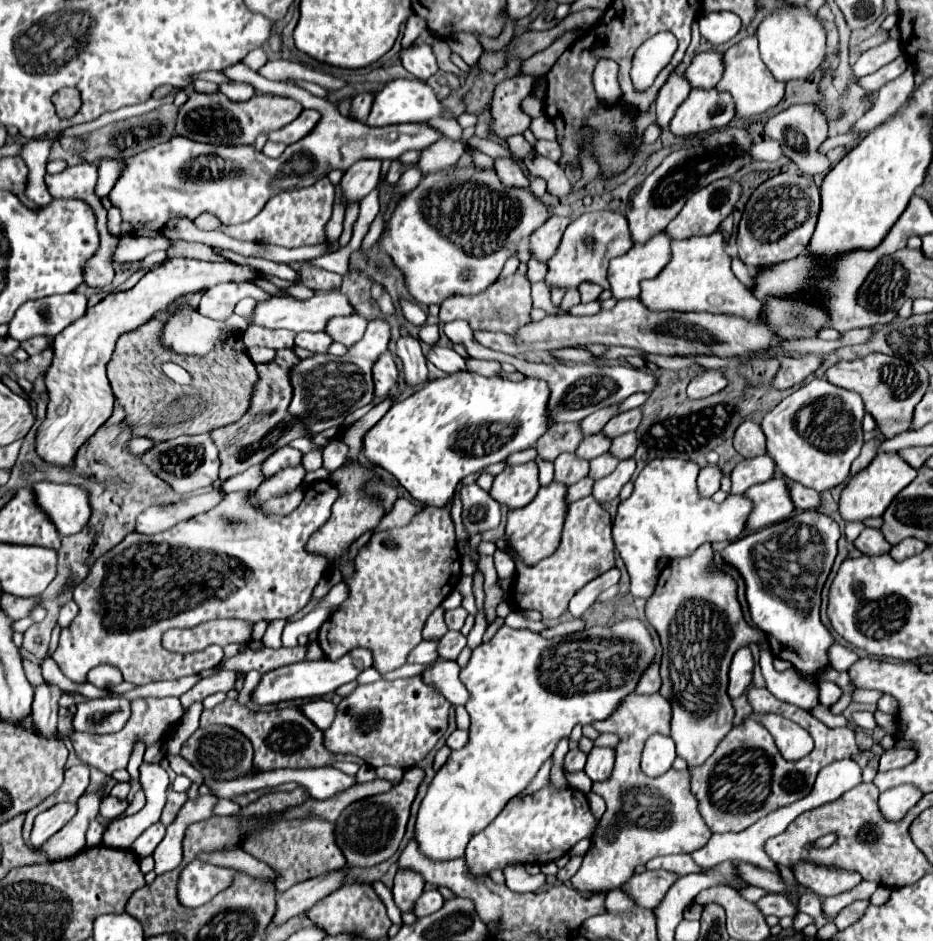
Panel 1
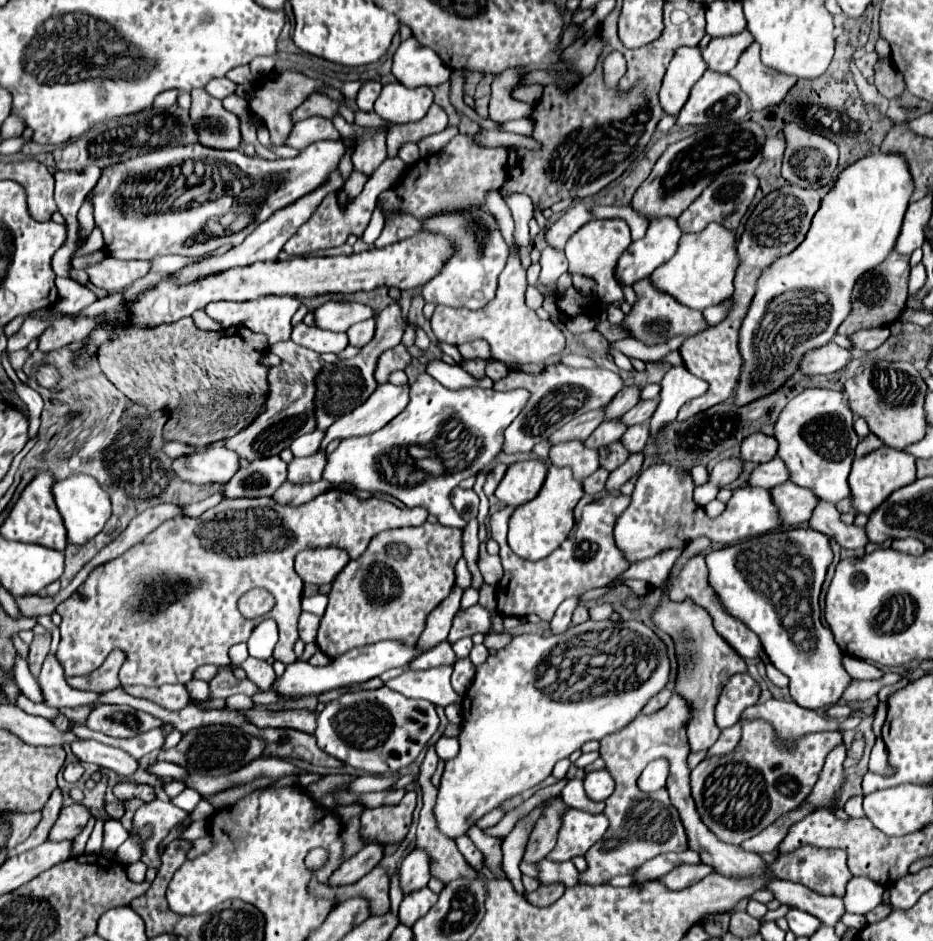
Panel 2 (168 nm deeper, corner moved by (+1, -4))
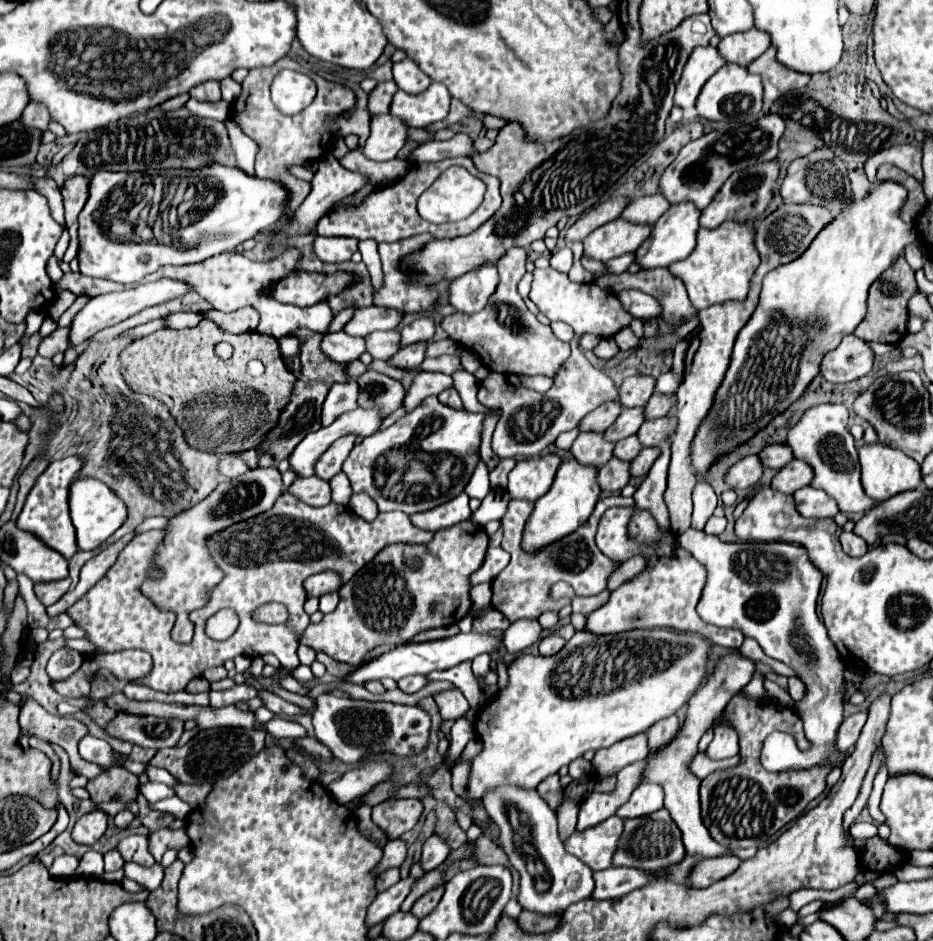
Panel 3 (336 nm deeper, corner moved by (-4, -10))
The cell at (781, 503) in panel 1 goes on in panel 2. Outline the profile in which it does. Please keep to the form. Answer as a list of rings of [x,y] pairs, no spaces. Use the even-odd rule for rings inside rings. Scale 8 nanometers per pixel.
[[[790,480],[774,486],[770,492],[784,528],[808,522],[814,506],[818,506],[818,498],[810,488],[802,488]]]

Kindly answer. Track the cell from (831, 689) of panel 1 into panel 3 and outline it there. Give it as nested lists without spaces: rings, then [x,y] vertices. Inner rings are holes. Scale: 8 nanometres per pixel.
[[[689,528],[677,536],[679,544],[691,552],[701,564],[707,568],[707,584],[703,588],[703,596],[697,604],[699,616],[715,626],[723,628],[737,628],[745,636],[759,642],[763,652],[769,658],[775,658],[783,664],[787,664],[805,684],[805,696],[795,704],[795,712],[799,712],[803,724],[805,724],[805,736],[811,740],[811,748],[807,752],[801,752],[795,745],[794,739],[787,733],[774,732],[769,735],[763,744],[761,752],[761,764],[771,770],[787,770],[787,768],[811,768],[823,762],[833,762],[835,766],[841,764],[843,754],[835,748],[835,736],[837,728],[843,722],[843,704],[845,704],[845,666],[841,662],[841,656],[829,638],[825,626],[819,622],[817,616],[817,598],[823,582],[823,572],[809,560],[809,554],[799,544],[789,542],[719,542],[717,536],[709,536],[703,530]]]

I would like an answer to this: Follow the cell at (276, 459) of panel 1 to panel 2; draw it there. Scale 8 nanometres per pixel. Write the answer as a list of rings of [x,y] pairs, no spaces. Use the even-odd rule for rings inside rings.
[[[280,456],[260,458],[240,468],[230,482],[222,486],[224,498],[262,498],[272,496],[276,488],[286,480],[286,464]]]

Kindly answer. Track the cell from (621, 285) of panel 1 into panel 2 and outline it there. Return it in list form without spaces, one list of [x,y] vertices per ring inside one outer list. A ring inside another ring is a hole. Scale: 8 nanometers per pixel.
[[[656,218],[650,222],[646,236],[632,242],[618,260],[618,280],[632,286],[636,280],[650,276],[660,264],[668,262],[678,248],[682,230],[678,218]]]

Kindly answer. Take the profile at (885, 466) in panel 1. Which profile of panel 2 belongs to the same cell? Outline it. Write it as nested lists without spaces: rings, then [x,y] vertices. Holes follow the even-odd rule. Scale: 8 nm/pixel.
[[[880,446],[878,450],[856,458],[850,472],[850,488],[852,488],[852,504],[858,512],[870,514],[874,512],[894,490],[908,486],[916,480],[916,458],[912,454],[906,454],[896,448]]]

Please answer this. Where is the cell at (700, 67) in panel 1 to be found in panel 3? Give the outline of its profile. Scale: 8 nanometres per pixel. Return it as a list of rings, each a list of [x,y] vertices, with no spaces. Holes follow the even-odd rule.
[[[751,28],[747,32],[725,36],[719,42],[717,50],[725,58],[725,62],[731,62],[731,64],[737,64],[737,66],[745,68],[755,58],[759,58],[769,48],[769,44],[771,42],[767,40],[765,32],[759,32],[757,28]]]

